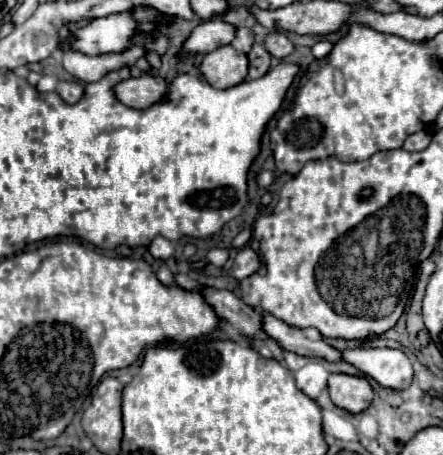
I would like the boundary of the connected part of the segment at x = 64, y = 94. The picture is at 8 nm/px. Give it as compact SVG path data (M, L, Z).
M59 81L57 83L57 93L59 93L59 97L65 101L65 103L69 103L69 105L73 105L73 103L77 103L81 97L83 97L83 85L81 83L69 83L69 81Z

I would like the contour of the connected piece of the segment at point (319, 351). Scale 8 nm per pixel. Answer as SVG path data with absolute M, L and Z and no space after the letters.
M261 313L261 329L279 343L279 347L283 347L285 351L297 353L297 355L307 355L307 357L319 357L319 359L327 359L327 361L337 361L341 359L341 353L327 345L323 339L319 341L311 341L303 335L303 331L299 327L291 327L285 321L279 321L277 317L269 315L269 313Z

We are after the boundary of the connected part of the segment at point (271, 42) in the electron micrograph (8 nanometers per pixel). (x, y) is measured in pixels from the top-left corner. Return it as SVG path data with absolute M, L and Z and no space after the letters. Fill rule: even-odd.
M273 31L273 33L269 33L269 35L265 37L265 49L267 49L273 57L283 59L283 57L287 57L289 53L293 53L295 47L293 47L293 43L287 39L285 33Z

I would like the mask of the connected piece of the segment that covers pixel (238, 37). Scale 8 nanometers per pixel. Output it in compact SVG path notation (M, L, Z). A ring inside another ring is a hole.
M237 27L237 29L235 29L235 39L233 39L231 45L233 45L239 53L249 53L253 41L255 41L255 39L253 39L251 29L247 29L247 27Z

